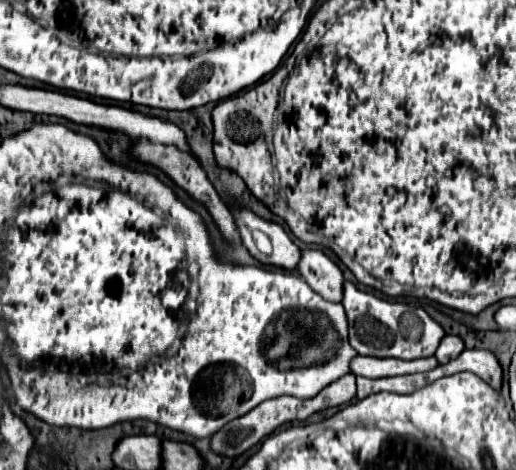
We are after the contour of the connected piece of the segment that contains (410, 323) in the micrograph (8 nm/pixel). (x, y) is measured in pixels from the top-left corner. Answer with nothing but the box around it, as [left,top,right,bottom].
[342,282,444,360]

